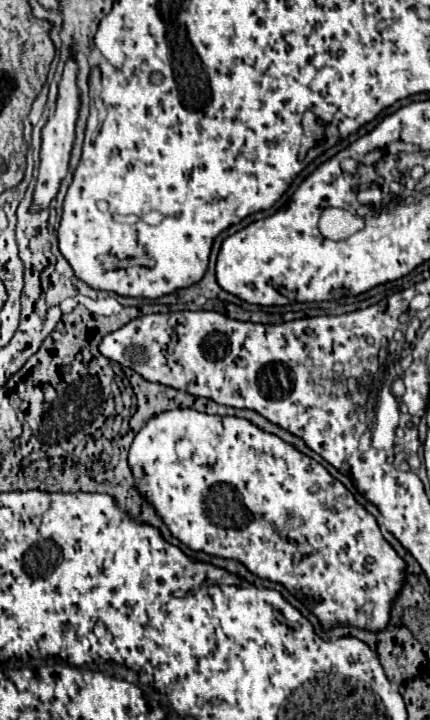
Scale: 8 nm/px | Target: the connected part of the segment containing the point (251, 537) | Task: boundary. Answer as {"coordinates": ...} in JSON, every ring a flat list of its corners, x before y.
{"coordinates":[[190,408,166,410,166,412,150,416,146,420,144,428,134,436,134,442,132,442,130,454,128,454,128,466,132,468,132,476,136,480,136,488,138,488,140,496,148,504,152,504,154,512,160,516,160,520,164,520,164,524,172,532,172,536,178,538,182,544,186,544,190,550,242,562,258,578,270,580,270,582,280,582,290,594,302,598,306,608,312,614,316,614,316,618,320,620,324,630,330,630,340,624,348,624,348,626,354,626,360,630,380,632,380,628,388,626,388,616,392,612,392,596,396,596,396,592,400,592,400,584,404,584,404,564,406,562,384,540,376,518,362,504,356,502,354,494,340,480,336,480,320,462,302,454,298,448,284,442,276,434,264,432,262,428,256,428,250,420,236,418,236,416,210,416,210,414,190,410]]}

